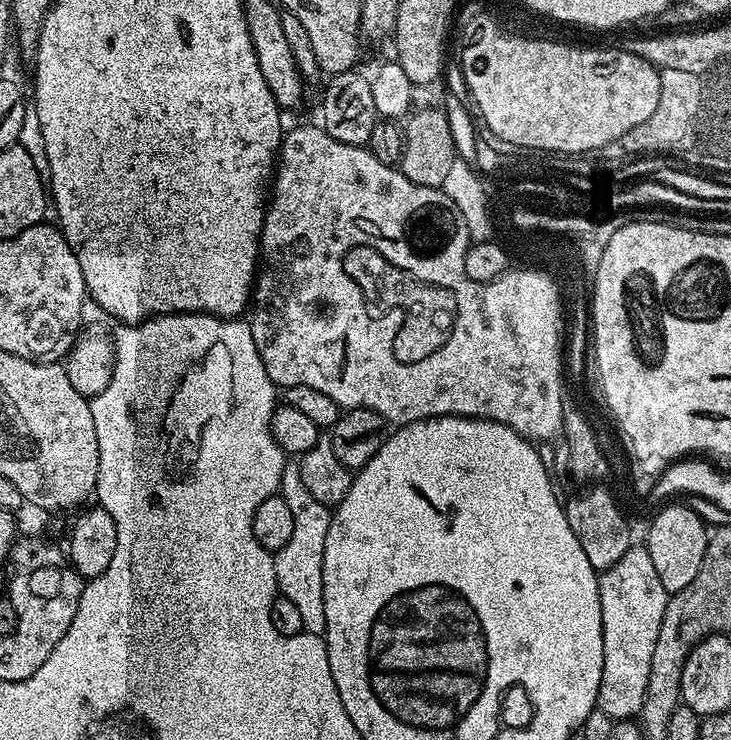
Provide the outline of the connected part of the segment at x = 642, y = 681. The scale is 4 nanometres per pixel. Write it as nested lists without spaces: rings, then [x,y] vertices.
[[[633,546],[626,550],[626,554],[622,554],[622,558],[618,558],[618,562],[614,562],[614,566],[610,566],[606,571],[599,573],[600,578],[600,601],[602,602],[602,682],[598,686],[598,698],[596,699],[596,707],[602,710],[602,714],[610,714],[610,718],[614,722],[621,720],[632,720],[639,717],[644,699],[648,693],[648,679],[650,678],[650,658],[654,658],[654,642],[658,642],[658,626],[662,626],[662,614],[666,614],[666,602],[669,598],[669,592],[662,586],[662,582],[658,579],[658,573],[654,570],[654,561],[650,558],[647,547]]]

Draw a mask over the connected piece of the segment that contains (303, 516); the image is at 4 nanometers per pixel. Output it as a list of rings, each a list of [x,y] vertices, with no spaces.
[[[285,467],[278,493],[290,506],[290,518],[294,518],[294,531],[290,534],[290,542],[274,553],[274,574],[279,595],[290,598],[302,618],[304,631],[323,636],[326,630],[326,602],[322,598],[322,562],[326,550],[326,534],[330,530],[332,512],[318,498],[310,495],[310,490],[302,483],[299,467]]]

